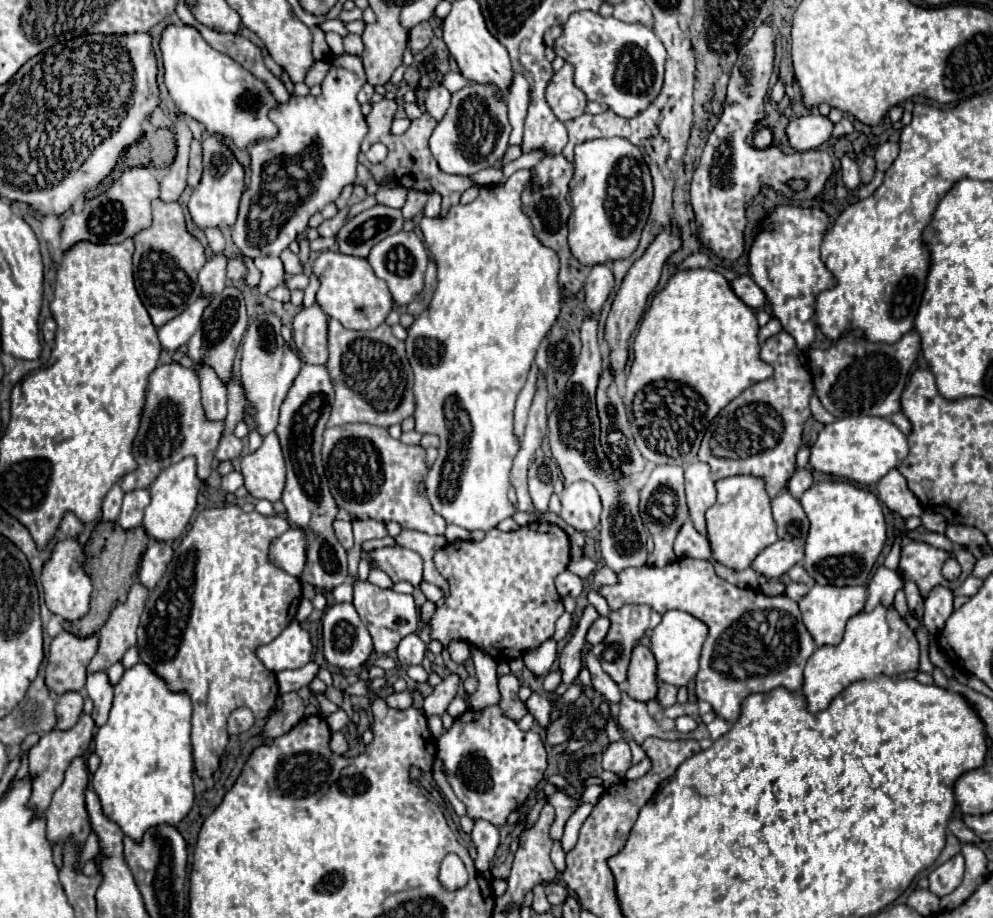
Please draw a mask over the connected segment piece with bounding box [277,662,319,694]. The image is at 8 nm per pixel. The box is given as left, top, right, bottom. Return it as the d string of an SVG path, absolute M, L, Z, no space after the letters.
M315 662L305 664L303 668L297 670L283 670L277 674L277 684L279 684L279 692L291 692L291 690L299 690L303 686L307 686L319 672L319 666Z

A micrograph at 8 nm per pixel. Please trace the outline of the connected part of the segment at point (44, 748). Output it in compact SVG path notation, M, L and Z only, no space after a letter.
M85 696L83 716L71 730L67 730L67 732L51 730L29 750L27 758L29 758L29 778L31 778L31 790L33 792L31 792L31 798L27 802L27 808L31 808L35 812L35 816L45 814L45 810L53 798L53 792L61 786L63 774L65 774L67 766L71 764L71 760L77 756L83 756L85 750L89 748L93 732L95 732L95 722L91 720L91 708L93 708L93 702L91 702L91 698Z

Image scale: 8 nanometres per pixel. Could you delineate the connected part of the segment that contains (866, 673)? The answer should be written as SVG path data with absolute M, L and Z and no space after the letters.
M879 604L871 612L859 612L847 620L845 636L837 646L821 646L813 652L805 666L803 694L807 698L809 712L825 710L831 700L843 692L849 684L859 680L873 680L887 674L897 676L901 672L919 668L919 644L913 630L899 616L895 606Z

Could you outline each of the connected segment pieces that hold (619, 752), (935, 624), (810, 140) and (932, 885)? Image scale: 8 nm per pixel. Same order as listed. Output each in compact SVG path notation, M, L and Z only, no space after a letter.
M619 740L607 746L603 752L603 770L615 772L615 774L625 774L631 766L631 750L629 744Z
M935 586L925 598L923 624L931 634L939 634L947 616L953 612L953 592L945 586Z
M823 114L801 116L797 120L791 120L787 126L789 144L799 152L819 148L823 142L831 138L831 132L833 132L833 122Z
M957 854L929 874L929 890L935 892L937 896L951 894L961 884L963 872L965 872L965 860L963 854Z

